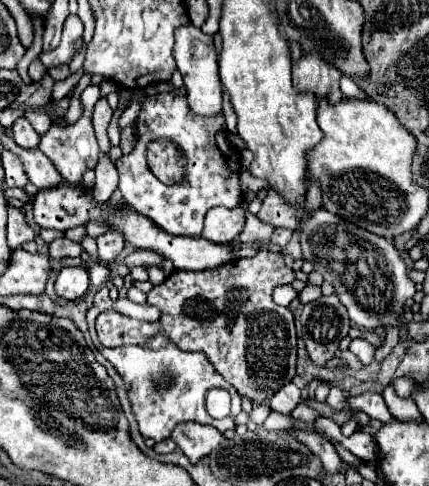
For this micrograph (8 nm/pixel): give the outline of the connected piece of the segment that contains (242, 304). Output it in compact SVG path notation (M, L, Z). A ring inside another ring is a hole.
M259 251L255 257L211 271L173 271L147 293L147 303L161 311L159 321L143 323L117 311L107 311L97 317L97 333L105 347L143 345L155 333L163 333L183 351L203 351L239 395L259 405L295 375L297 339L293 315L289 307L279 307L271 299L277 285L293 279L293 271L285 265L283 255L273 251Z

